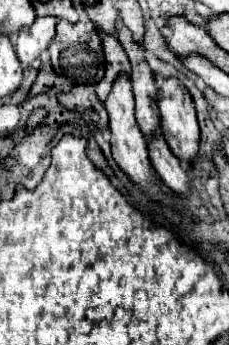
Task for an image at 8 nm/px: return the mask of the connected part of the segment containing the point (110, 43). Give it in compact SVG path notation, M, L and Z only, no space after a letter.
M98 30L98 36L102 40L102 50L104 50L104 62L106 62L106 70L104 70L104 78L98 82L98 88L96 88L96 94L100 96L100 100L104 100L112 88L112 82L116 80L118 74L126 72L130 74L130 62L118 42L116 36L112 34L102 34Z

